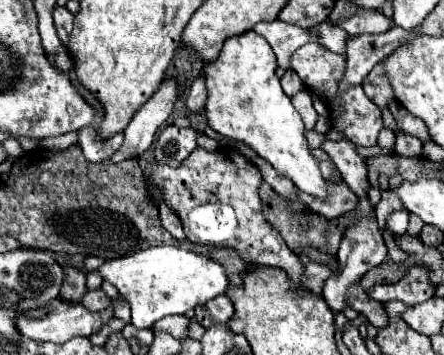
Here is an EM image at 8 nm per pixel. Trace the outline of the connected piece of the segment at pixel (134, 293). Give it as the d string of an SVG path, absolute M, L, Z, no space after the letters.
M176 245L150 247L134 255L104 261L96 271L130 303L134 311L134 325L138 329L150 329L166 315L192 311L196 305L208 303L210 299L222 295L228 287L228 277L220 263Z

